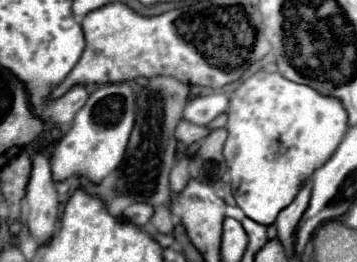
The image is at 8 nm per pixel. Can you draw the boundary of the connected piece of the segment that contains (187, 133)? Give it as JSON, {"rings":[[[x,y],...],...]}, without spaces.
{"rings":[[[181,120],[181,124],[177,124],[177,128],[175,128],[175,138],[187,146],[203,140],[207,134],[209,134],[209,130],[205,126],[197,126],[187,120]]]}

